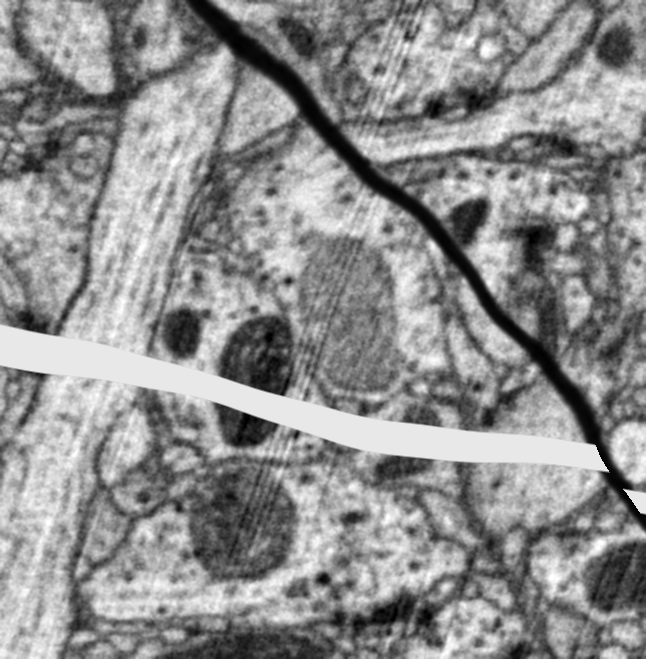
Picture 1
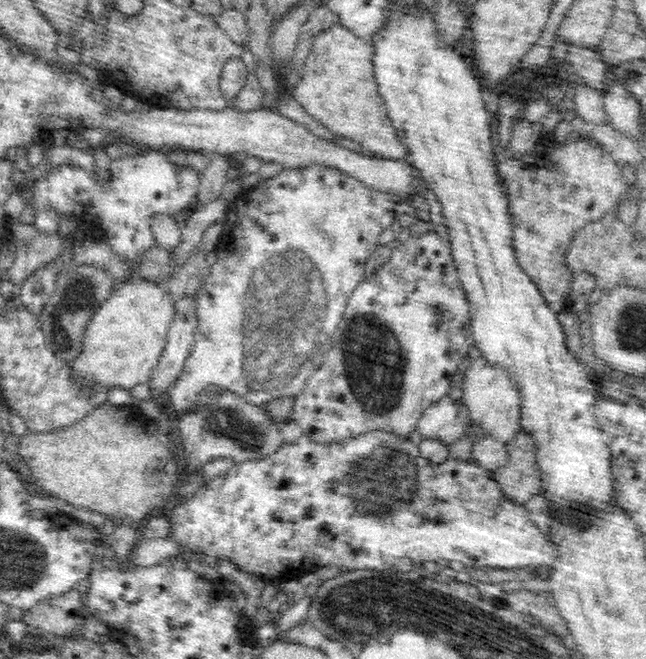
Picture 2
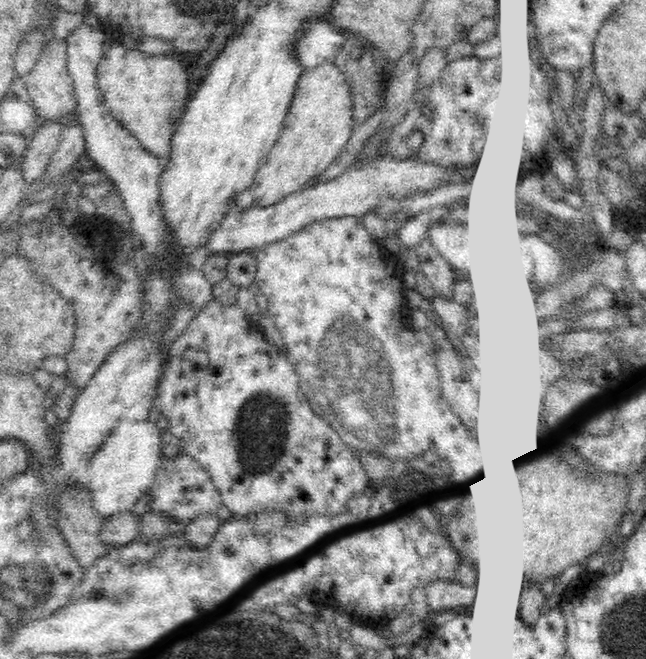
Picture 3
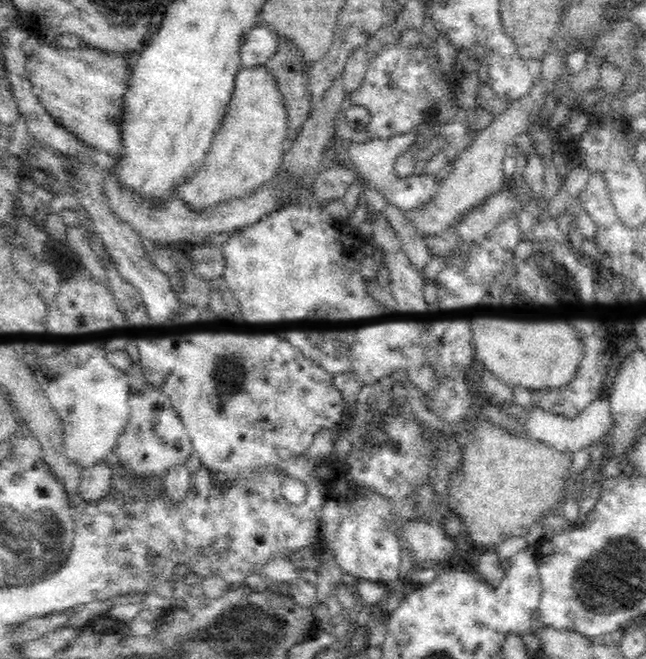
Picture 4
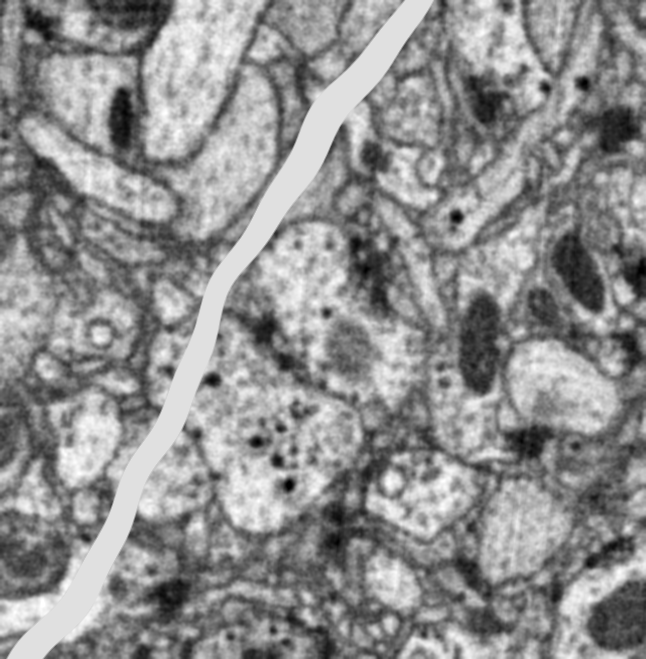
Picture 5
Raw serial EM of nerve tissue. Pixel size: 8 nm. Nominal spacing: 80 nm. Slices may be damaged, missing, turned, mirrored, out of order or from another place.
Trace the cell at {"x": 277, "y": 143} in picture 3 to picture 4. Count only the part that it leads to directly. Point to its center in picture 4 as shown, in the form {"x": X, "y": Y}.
{"x": 250, "y": 146}

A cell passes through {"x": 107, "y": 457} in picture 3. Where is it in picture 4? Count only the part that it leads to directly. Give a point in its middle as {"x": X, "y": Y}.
{"x": 93, "y": 403}

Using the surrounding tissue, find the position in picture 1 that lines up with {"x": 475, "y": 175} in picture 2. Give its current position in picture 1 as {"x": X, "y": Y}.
{"x": 133, "y": 195}

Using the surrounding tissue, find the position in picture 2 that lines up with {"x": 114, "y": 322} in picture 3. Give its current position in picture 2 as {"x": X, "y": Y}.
{"x": 520, "y": 254}

